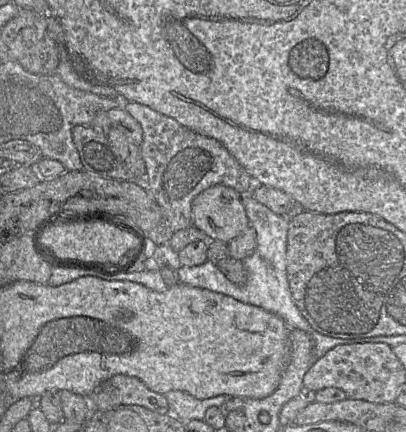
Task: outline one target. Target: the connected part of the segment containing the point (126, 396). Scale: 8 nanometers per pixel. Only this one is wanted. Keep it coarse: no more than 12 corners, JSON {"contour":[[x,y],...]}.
{"contour":[[118,374],[98,385],[92,409],[140,405],[170,413],[163,394]]}

